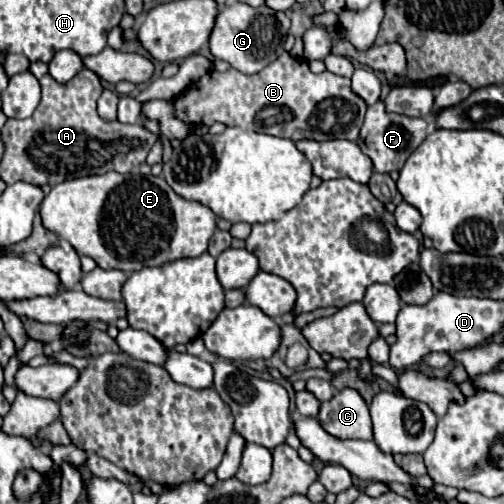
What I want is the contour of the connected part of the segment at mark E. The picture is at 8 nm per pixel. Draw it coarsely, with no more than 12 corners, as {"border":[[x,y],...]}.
{"border":[[140,173],[62,181],[44,227],[102,269],[198,257],[206,205]]}

